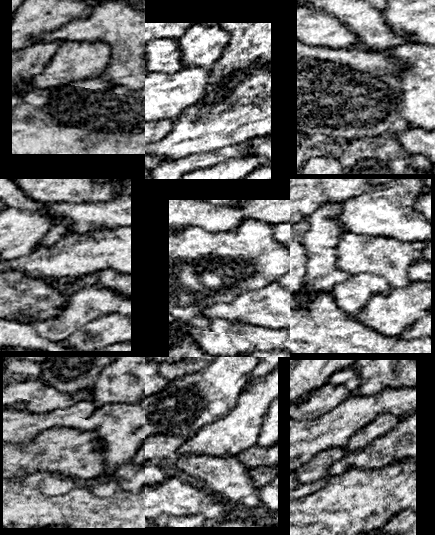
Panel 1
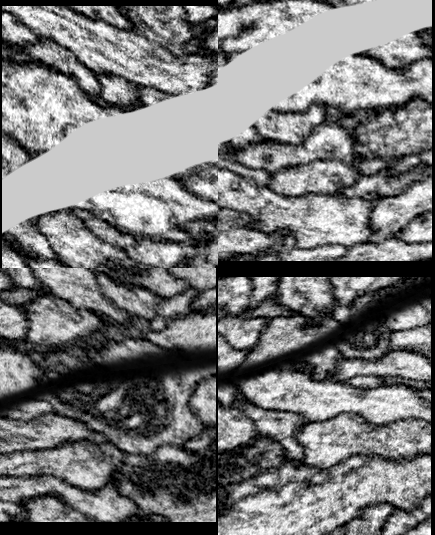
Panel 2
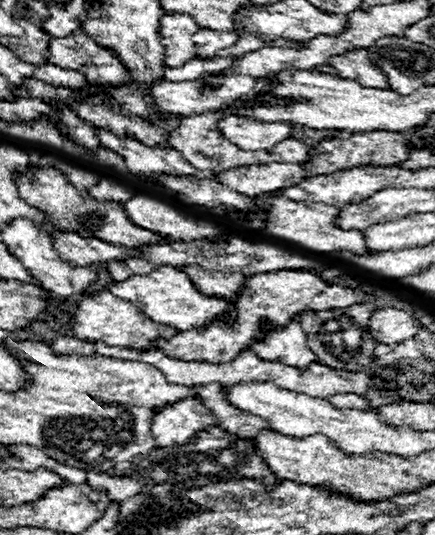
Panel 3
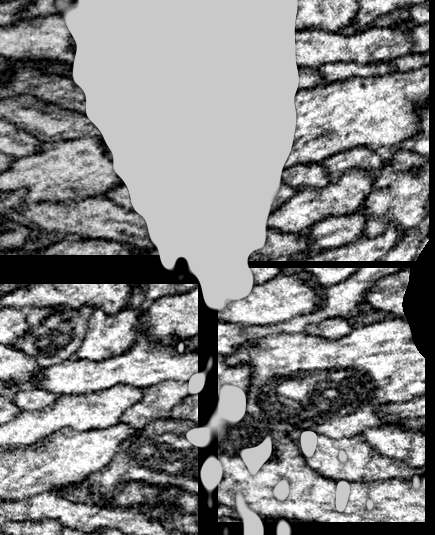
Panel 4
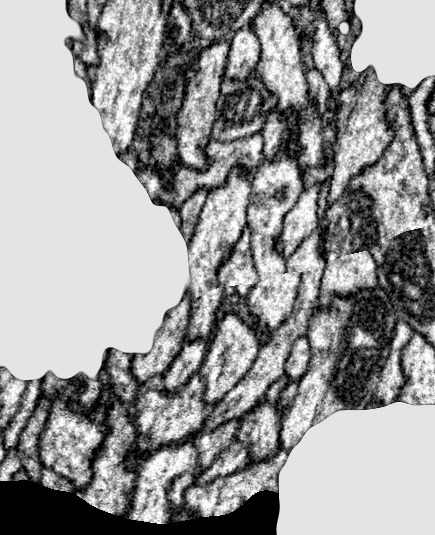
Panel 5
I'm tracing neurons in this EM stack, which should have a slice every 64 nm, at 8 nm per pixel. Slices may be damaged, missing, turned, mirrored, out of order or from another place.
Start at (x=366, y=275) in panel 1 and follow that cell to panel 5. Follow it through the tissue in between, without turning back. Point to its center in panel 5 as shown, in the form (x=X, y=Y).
(x=191, y=210)

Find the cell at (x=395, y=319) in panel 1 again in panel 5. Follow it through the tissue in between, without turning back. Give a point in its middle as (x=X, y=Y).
(x=223, y=216)

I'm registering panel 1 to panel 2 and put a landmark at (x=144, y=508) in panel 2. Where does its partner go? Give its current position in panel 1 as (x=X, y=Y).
(x=143, y=137)

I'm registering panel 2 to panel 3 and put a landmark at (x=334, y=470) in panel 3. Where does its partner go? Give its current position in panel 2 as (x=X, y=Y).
(x=360, y=444)

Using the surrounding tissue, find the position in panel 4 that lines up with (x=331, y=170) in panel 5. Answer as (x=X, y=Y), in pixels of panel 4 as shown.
(x=112, y=420)

